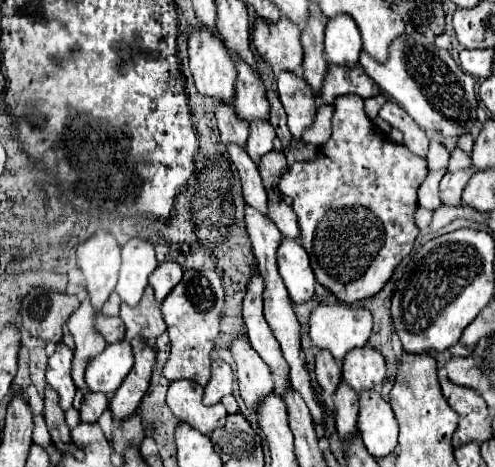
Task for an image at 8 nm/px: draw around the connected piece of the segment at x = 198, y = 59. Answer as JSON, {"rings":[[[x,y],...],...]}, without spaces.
{"rings":[[[203,25],[195,27],[189,35],[189,69],[193,73],[195,85],[199,93],[213,97],[215,101],[231,101],[235,95],[235,59],[223,45],[223,39],[219,33],[211,33],[209,29],[203,29]]]}

